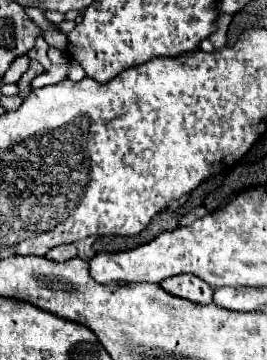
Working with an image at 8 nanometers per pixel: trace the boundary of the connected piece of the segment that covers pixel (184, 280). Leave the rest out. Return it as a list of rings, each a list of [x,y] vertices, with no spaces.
[[[176,275],[172,279],[166,279],[160,285],[170,295],[178,295],[180,299],[188,299],[188,301],[200,303],[200,305],[212,303],[212,291],[214,289],[196,275]]]

